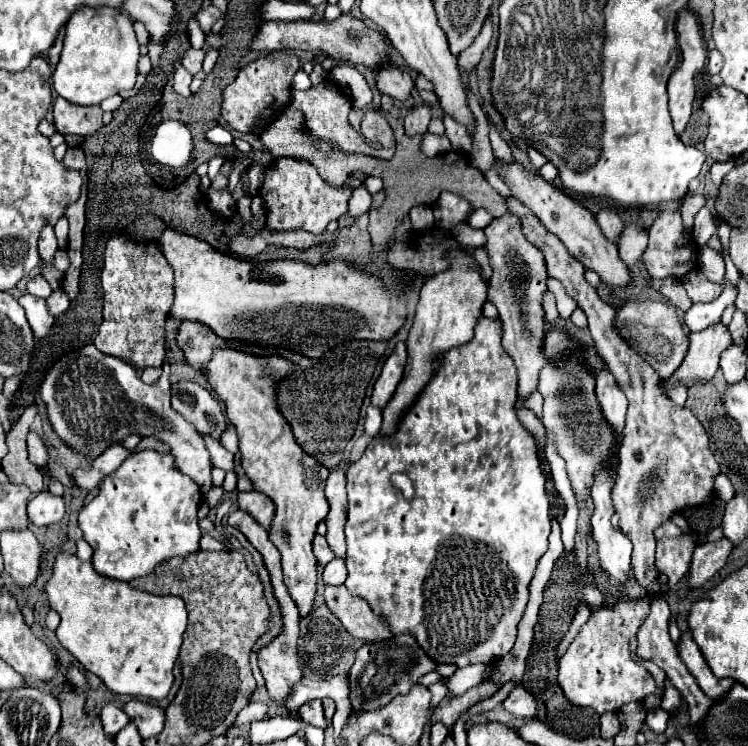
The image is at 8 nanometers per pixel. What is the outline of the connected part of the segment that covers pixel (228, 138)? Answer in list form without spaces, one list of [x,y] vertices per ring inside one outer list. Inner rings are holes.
[[[215,126],[213,130],[209,130],[209,132],[207,132],[207,140],[211,140],[213,144],[221,144],[221,146],[225,146],[225,144],[233,144],[233,136],[231,136],[231,132],[225,130],[223,126]]]

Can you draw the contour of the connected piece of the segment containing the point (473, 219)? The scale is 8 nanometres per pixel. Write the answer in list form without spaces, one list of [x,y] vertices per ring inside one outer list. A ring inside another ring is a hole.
[[[473,210],[469,214],[469,218],[467,218],[467,224],[471,228],[485,228],[489,222],[491,222],[491,216],[487,212],[483,212],[483,210]]]

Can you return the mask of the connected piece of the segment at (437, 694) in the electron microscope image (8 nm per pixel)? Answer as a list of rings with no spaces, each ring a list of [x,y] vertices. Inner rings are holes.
[[[443,680],[430,685],[428,688],[432,694],[431,708],[435,708],[437,707],[437,704],[439,704],[439,702],[447,695],[448,688]]]

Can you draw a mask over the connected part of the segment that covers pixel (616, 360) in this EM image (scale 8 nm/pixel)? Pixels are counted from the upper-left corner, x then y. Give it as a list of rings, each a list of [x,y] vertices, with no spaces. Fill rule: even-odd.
[[[505,198],[505,206],[519,216],[525,238],[541,248],[549,276],[561,280],[567,294],[579,304],[579,308],[583,308],[597,352],[609,364],[609,370],[629,398],[625,438],[619,452],[617,484],[613,486],[613,508],[619,516],[621,532],[625,532],[625,536],[633,542],[631,564],[637,582],[653,592],[659,592],[659,574],[655,570],[655,528],[687,508],[711,506],[715,502],[715,476],[721,474],[721,468],[709,448],[709,436],[689,408],[671,402],[663,390],[663,378],[657,376],[657,372],[653,372],[653,368],[649,368],[649,364],[645,364],[637,352],[633,352],[633,346],[627,344],[627,340],[623,340],[615,326],[615,308],[601,302],[595,288],[587,284],[583,266],[569,254],[561,240],[547,232],[531,210],[519,200]]]

